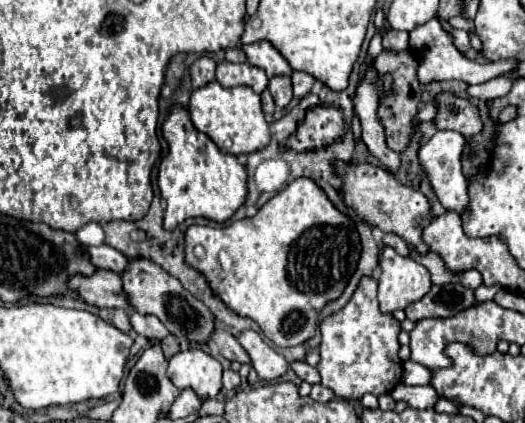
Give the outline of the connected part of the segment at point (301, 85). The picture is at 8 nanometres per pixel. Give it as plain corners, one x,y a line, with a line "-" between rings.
293,71
291,81
293,81
293,95
299,97
299,99
305,97
311,91
313,83
315,83
315,79
305,71

